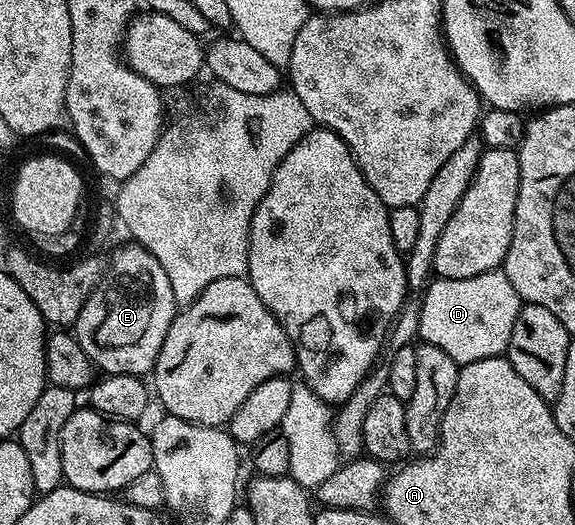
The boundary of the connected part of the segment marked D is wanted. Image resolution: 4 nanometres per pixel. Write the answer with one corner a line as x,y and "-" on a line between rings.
492,269
471,279
430,280
421,298
421,318
417,328
420,340
447,351
457,366
479,359
502,356
509,348
511,327
522,307
522,299
511,287
511,279
501,269

